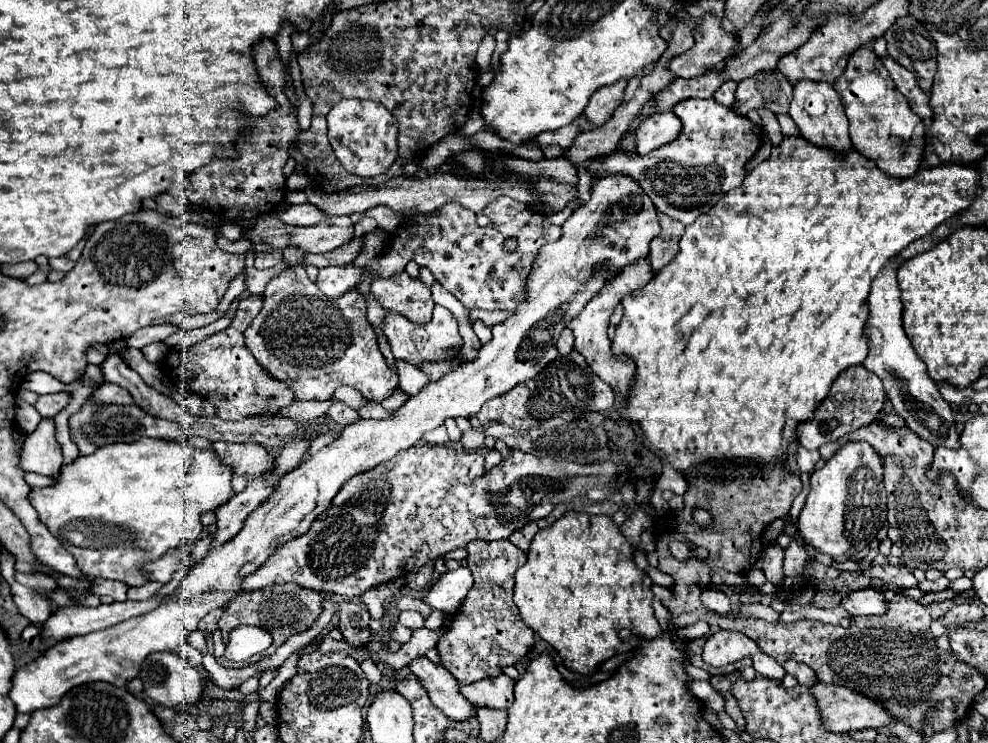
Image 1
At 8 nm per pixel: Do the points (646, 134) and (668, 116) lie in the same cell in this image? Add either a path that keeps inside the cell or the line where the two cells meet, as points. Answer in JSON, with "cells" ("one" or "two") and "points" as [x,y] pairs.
{"cells":"one","points":[[656,130]]}

